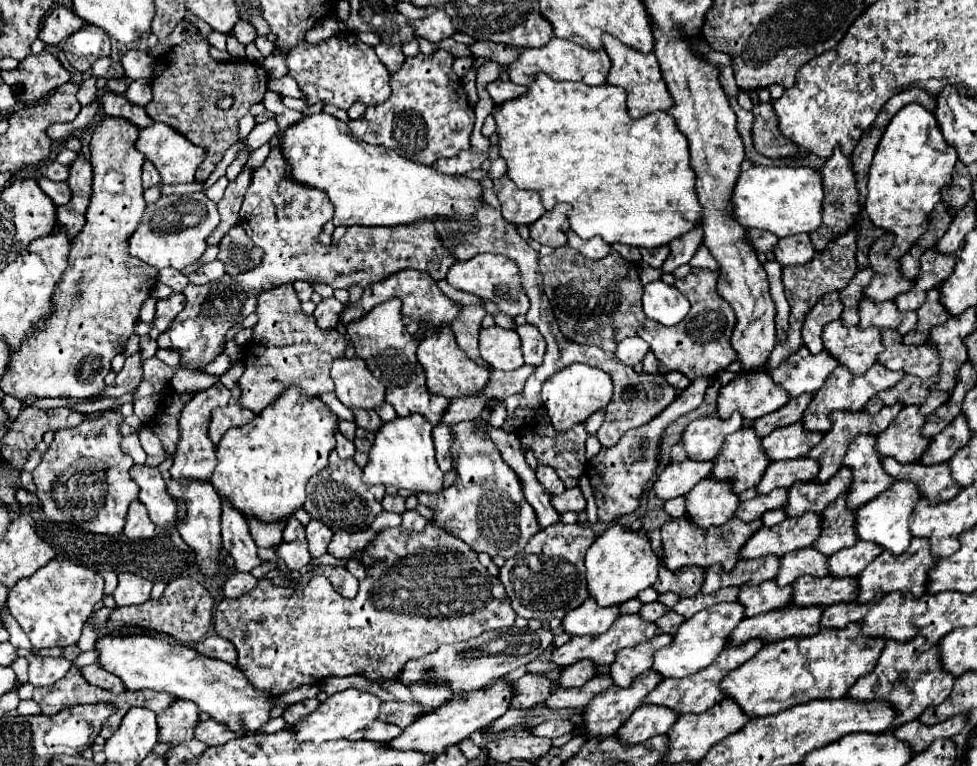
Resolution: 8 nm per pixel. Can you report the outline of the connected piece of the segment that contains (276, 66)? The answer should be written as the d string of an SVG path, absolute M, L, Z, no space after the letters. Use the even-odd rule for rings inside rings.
M277 47L271 51L271 55L265 57L263 69L269 73L269 77L283 77L287 75L287 65L285 65L285 53L281 53Z

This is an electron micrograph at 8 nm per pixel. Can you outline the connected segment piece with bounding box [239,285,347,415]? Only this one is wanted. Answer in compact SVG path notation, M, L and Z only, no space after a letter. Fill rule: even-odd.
M281 285L277 289L263 291L259 295L257 315L259 323L253 327L253 339L243 347L243 361L247 363L247 369L239 379L239 403L259 415L289 387L301 389L301 393L307 397L333 391L329 369L333 359L343 357L347 347L345 337L335 329L319 329L313 317L303 315L301 301L297 299L293 285Z

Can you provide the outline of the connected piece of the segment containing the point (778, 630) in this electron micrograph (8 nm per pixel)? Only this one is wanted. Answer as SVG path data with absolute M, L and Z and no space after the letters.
M783 607L747 617L729 635L729 645L741 645L749 639L773 643L785 637L811 637L819 631L821 613L821 607Z

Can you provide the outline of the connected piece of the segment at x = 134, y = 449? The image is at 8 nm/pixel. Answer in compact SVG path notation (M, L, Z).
M133 433L133 435L129 435L129 437L123 437L121 439L121 451L125 453L125 455L129 455L137 465L141 465L141 463L145 463L145 451L143 451L143 447L141 447L141 443L139 443L139 437L137 437L137 433Z

